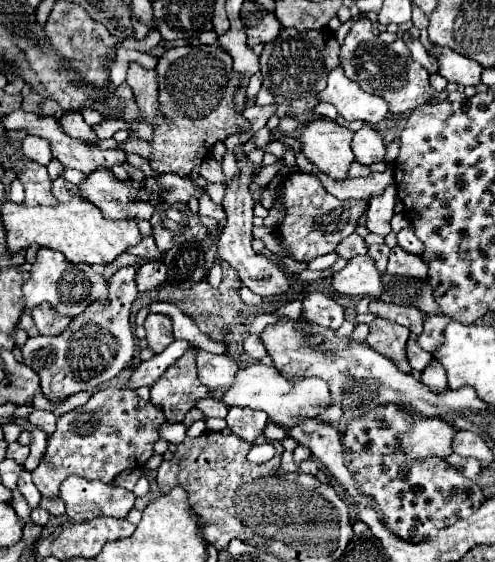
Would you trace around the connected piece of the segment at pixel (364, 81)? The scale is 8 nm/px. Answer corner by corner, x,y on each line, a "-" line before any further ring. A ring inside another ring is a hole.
351,19
353,25
341,45
341,67
345,75
359,83
359,87
367,93
381,95
391,113
407,113
427,103
435,89
429,85
429,73
417,61
411,61
411,53
401,39
393,43
381,43
379,37
373,35
373,27
369,19

